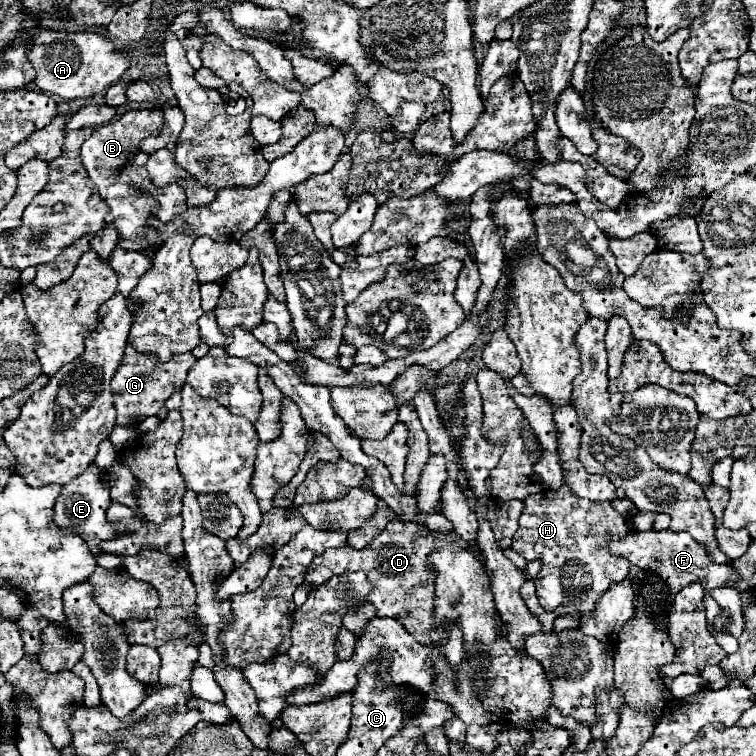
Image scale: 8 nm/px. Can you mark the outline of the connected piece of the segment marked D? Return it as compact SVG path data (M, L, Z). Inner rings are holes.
M392 520L366 548L354 550L350 546L330 548L322 556L316 556L306 570L306 584L312 588L324 584L330 576L342 574L344 570L364 570L372 582L372 592L368 602L376 606L378 616L398 618L418 642L428 644L428 630L434 626L434 574L428 566L426 556L434 550L434 536L424 526L404 520Z

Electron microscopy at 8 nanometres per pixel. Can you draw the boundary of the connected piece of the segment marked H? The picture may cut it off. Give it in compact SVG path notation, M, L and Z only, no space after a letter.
M570 488L542 490L524 500L520 526L512 538L512 550L520 552L526 560L542 560L542 570L536 576L536 594L540 606L552 612L560 606L576 606L580 616L594 612L594 604L610 588L610 584L624 580L630 562L622 556L610 556L610 536L622 538L630 532L622 514L614 512L608 502L594 502L574 496Z

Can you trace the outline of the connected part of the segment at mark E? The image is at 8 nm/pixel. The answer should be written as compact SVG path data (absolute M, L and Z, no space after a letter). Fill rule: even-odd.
M92 462L76 480L62 486L62 492L60 492L60 496L56 500L56 506L54 506L54 522L58 526L82 536L88 542L90 552L94 556L98 556L98 554L102 554L100 548L98 548L100 540L110 540L118 532L122 532L122 530L114 530L106 520L106 508L110 504L112 504L112 500L110 500L110 486L108 486L108 480L106 480L106 472L100 470Z

